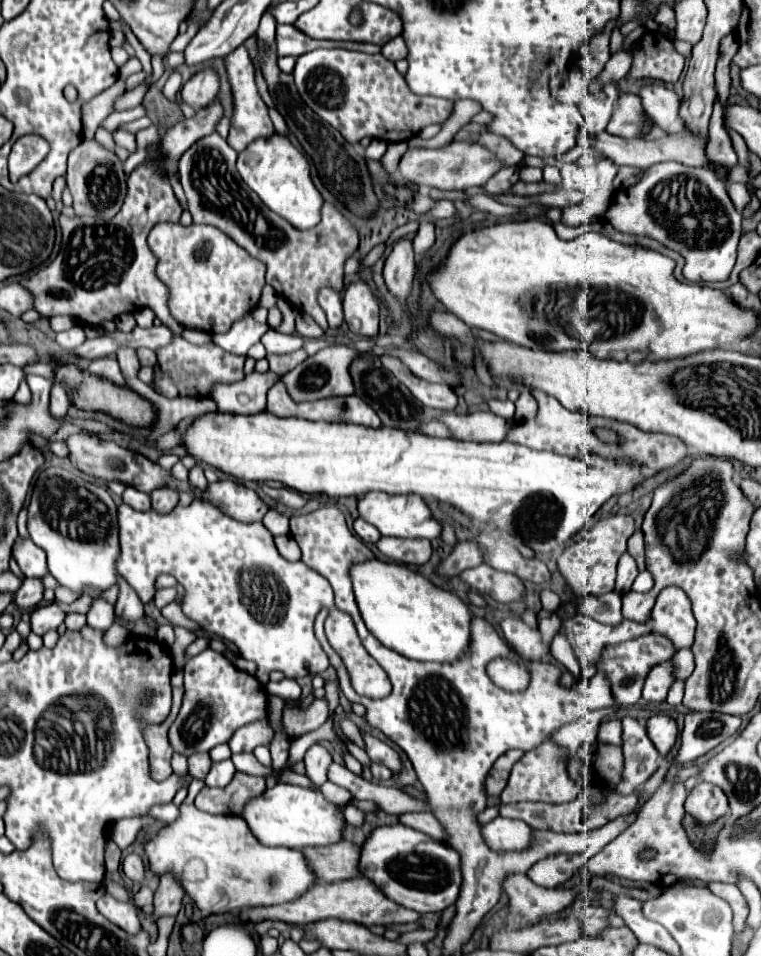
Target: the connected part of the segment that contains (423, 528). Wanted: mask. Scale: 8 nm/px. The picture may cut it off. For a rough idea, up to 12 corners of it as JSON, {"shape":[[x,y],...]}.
{"shape":[[366,493],[360,517],[384,537],[436,539],[418,495]]}

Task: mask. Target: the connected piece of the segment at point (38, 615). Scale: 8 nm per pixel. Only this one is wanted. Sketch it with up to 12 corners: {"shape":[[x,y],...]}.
{"shape":[[56,603],[38,607],[30,623],[36,635],[58,629],[66,611]]}

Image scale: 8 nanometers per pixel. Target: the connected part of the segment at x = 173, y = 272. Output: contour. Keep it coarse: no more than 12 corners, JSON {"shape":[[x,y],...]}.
{"shape":[[158,223],[148,245],[180,325],[226,333],[266,265],[216,227]]}

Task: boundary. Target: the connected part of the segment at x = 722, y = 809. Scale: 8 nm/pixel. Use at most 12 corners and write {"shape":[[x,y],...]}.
{"shape":[[700,781],[684,803],[688,815],[710,825],[728,813],[718,785]]}

